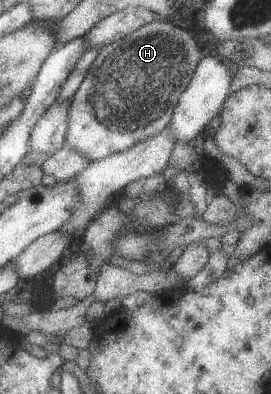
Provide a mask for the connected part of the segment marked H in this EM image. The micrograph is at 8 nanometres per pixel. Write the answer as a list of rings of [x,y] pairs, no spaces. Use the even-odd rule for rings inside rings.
[[[161,19],[160,22],[156,20],[146,24],[134,34],[128,35],[128,38],[118,40],[116,44],[102,47],[88,76],[73,96],[66,146],[90,156],[90,160],[98,161],[162,133],[172,122],[180,99],[195,79],[205,52],[195,31],[180,28],[172,22],[161,22]]]

